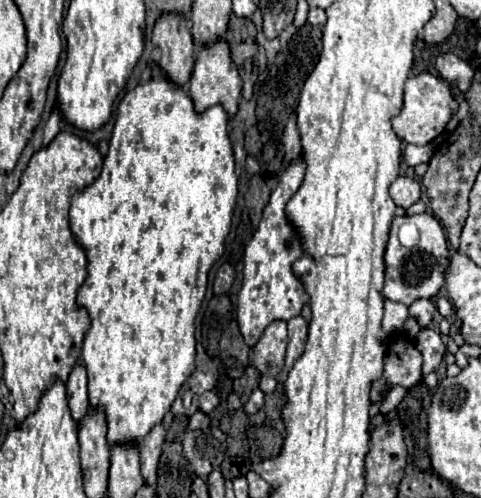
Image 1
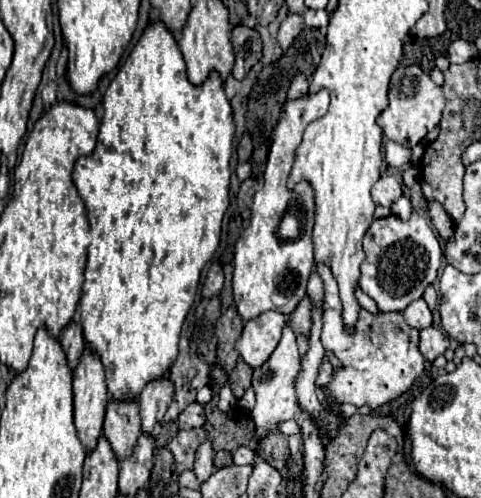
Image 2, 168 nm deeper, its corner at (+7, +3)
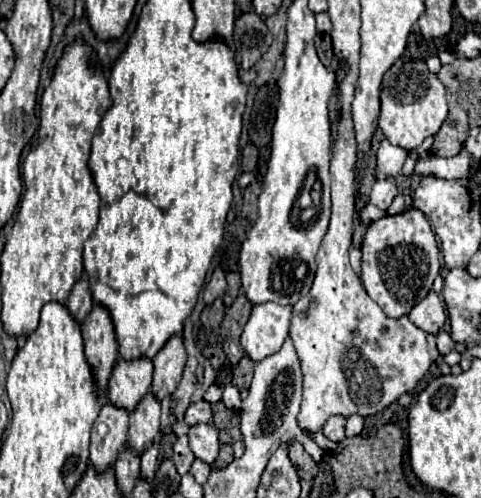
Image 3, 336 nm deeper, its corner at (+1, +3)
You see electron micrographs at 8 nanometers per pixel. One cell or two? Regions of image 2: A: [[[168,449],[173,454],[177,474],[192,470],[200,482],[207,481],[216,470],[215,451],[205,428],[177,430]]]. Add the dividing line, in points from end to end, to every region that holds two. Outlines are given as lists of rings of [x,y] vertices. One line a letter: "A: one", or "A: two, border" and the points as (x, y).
A: two, border (207, 439), (194, 452), (192, 469)

